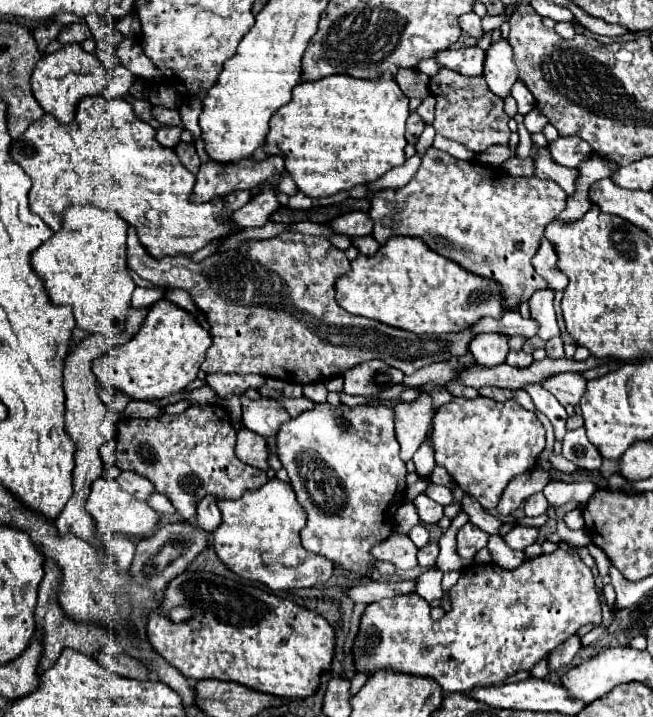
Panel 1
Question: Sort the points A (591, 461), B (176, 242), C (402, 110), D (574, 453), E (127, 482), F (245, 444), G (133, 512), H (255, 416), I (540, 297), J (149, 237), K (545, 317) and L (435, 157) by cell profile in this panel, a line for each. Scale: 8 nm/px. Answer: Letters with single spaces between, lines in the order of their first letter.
A D
B J
C
E
F
G
H
I K
L

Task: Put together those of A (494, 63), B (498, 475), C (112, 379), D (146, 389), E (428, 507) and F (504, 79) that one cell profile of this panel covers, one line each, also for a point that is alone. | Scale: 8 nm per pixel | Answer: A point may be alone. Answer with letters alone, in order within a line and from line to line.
A F
B
C D
E

